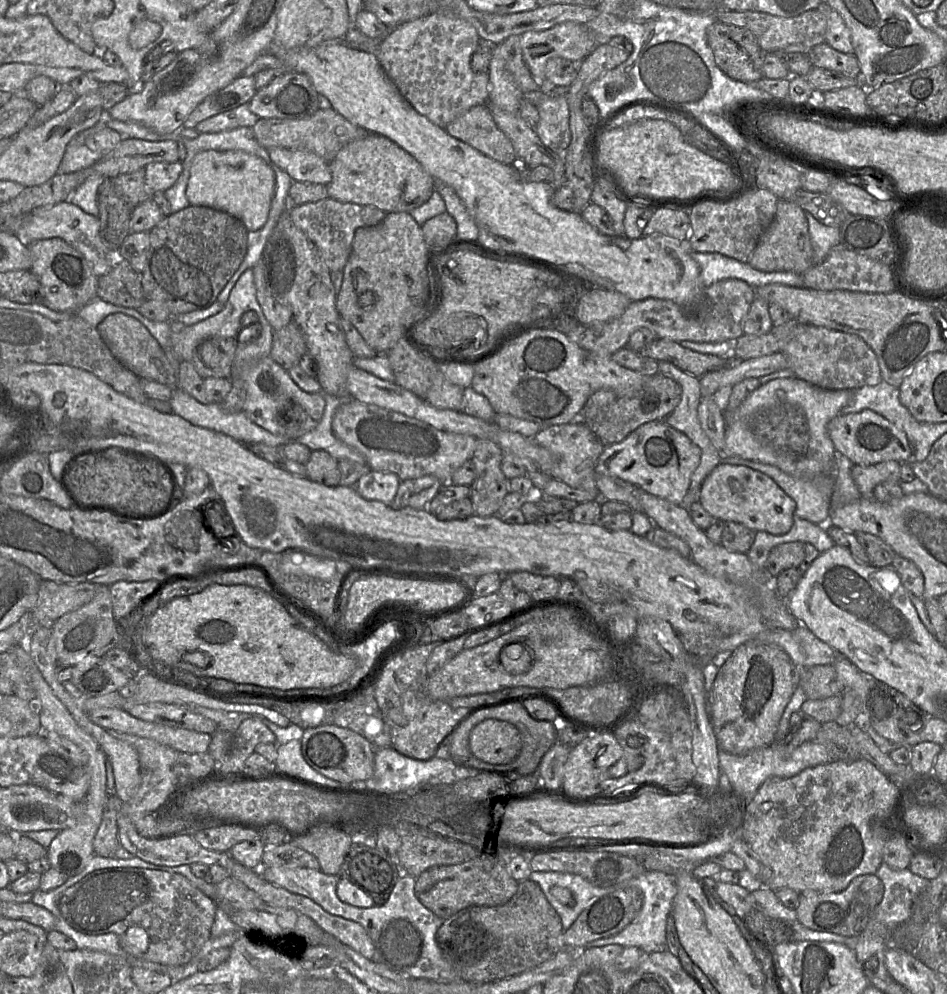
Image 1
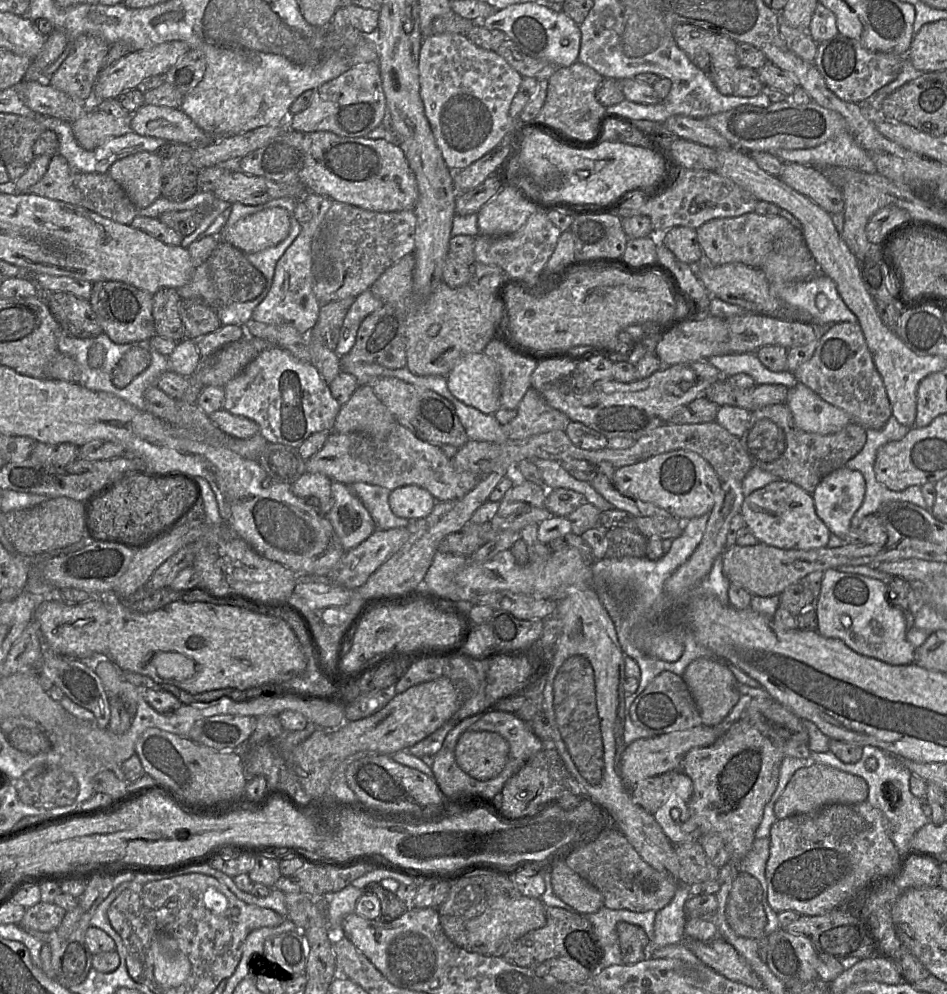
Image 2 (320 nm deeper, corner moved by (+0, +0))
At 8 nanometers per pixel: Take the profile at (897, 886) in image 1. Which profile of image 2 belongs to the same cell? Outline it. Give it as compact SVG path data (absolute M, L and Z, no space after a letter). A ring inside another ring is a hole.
M863 746L863 755L856 763L843 762L830 750L824 753L810 751L810 759L812 762L860 776L866 781L868 785L867 800L887 818L892 840L900 854L909 848L917 831L928 823L928 818L922 808L922 800L910 790L910 777L912 774L901 758L875 746Z

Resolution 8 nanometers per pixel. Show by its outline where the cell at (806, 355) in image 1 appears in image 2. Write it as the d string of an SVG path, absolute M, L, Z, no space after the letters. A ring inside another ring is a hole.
M836 323L817 340L813 356L794 372L798 382L809 387L827 403L845 411L851 423L881 430L892 416L883 380L877 371L858 323Z

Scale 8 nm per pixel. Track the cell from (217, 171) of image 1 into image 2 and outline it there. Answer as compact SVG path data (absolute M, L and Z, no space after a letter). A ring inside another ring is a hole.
M273 207L248 215L232 226L226 226L225 224L219 235L211 236L220 237L220 241L226 241L245 254L249 254L276 246L287 237L289 231L290 216L288 211L282 207Z

